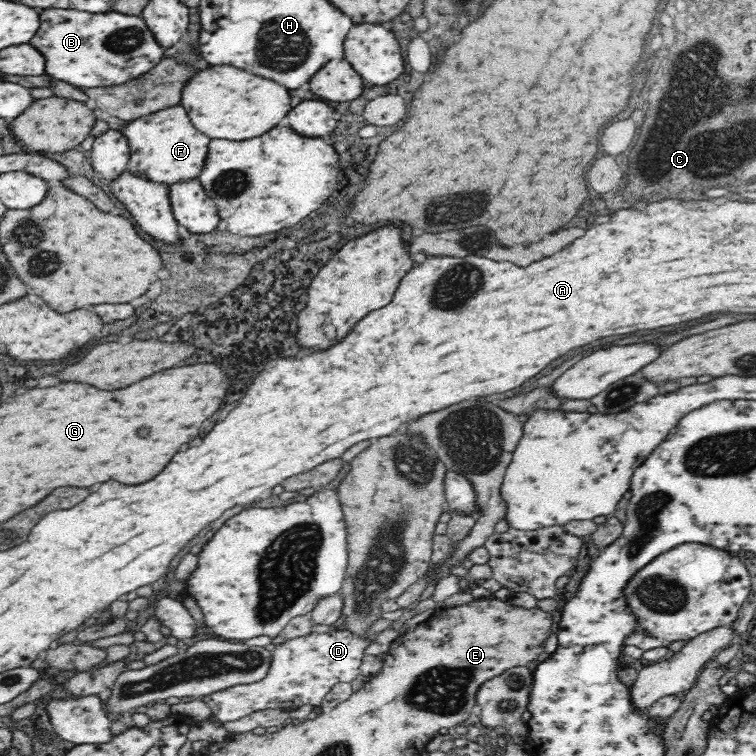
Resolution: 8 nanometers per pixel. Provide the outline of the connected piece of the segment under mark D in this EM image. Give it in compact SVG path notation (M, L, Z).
M345 629L341 631L310 632L306 636L286 639L271 651L268 672L262 680L252 684L238 684L226 690L211 692L201 696L217 720L223 723L241 719L257 710L294 710L304 704L320 706L326 694L338 682L350 683L360 674L360 663L364 650L376 642L377 635L356 635Z

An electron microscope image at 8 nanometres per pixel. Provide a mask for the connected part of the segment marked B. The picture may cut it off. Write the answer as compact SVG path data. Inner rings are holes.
M50 8L39 10L40 26L36 36L30 40L34 48L46 60L46 74L68 82L74 87L98 88L119 85L134 77L148 72L155 64L161 61L165 48L162 48L155 39L151 30L146 26L141 16L130 16L113 10L105 13L94 14L91 12L75 11L72 9ZM124 44L134 44L130 52L124 52ZM106 54L110 54L114 64L108 64Z

